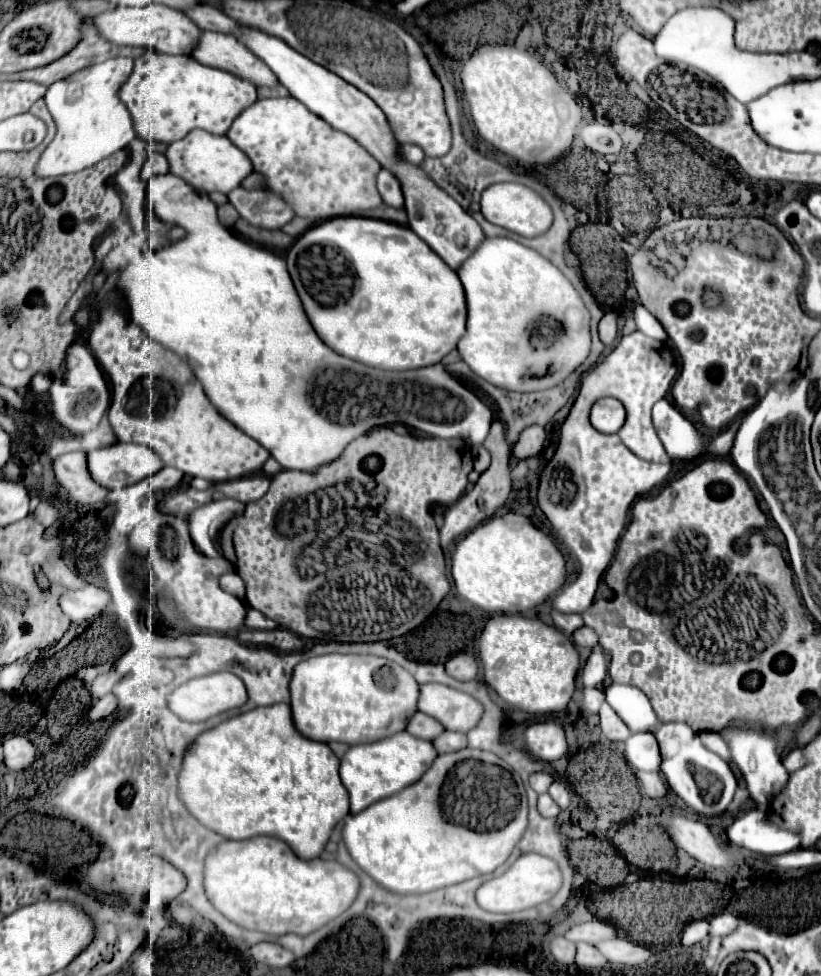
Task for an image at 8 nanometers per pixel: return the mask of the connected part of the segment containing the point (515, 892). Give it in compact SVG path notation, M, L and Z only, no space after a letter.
M525 853L503 875L485 881L477 889L475 897L485 911L515 913L515 911L523 911L523 909L531 909L541 903L547 903L561 889L561 883L563 883L563 875L559 865L553 859L539 853Z

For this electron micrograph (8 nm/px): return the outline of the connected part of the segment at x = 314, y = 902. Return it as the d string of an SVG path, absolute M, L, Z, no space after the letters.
M277 837L223 841L205 861L205 891L229 921L269 935L309 935L345 913L359 893L359 877L337 861L299 859Z

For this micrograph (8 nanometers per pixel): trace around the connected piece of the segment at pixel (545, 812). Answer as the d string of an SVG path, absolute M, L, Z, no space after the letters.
M545 793L545 795L539 795L539 813L543 815L543 817L557 817L559 815L559 805Z

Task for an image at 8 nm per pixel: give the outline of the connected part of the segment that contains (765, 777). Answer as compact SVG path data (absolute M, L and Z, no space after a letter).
M727 727L721 731L723 739L727 741L731 753L733 753L733 761L737 763L737 767L741 769L749 795L751 799L761 805L761 803L769 803L789 781L789 773L781 763L781 757L777 755L777 741L763 733L763 731L755 731L755 729L739 729L739 727Z

